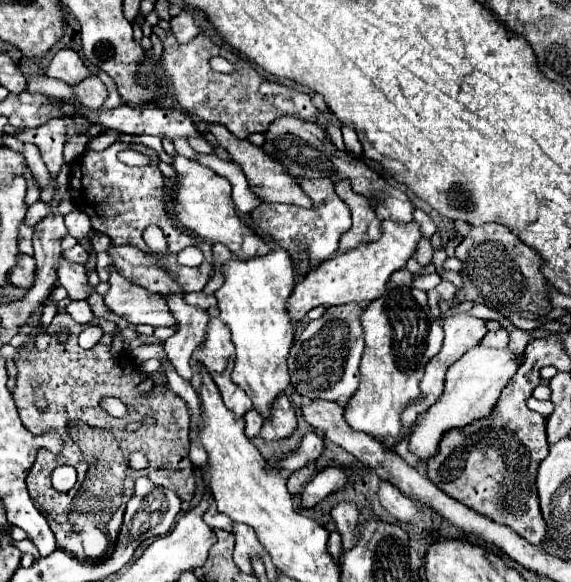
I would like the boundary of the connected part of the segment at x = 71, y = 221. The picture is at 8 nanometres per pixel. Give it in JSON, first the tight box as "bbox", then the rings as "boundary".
{"bbox":[66,210,90,250],"boundary":[[[74,210],[74,212],[66,214],[66,228],[68,228],[70,236],[74,236],[86,250],[90,250],[90,240],[88,240],[90,218],[84,212]]]}

